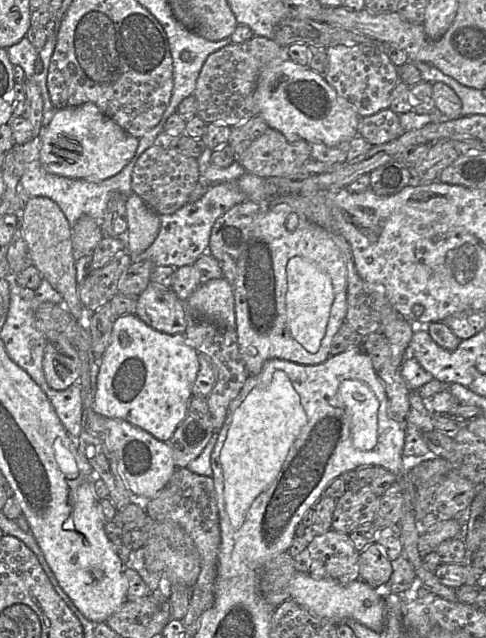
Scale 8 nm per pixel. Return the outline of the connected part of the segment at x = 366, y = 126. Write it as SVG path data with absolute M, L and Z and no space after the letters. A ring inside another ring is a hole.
M390 109L360 119L359 135L372 146L386 144L404 133L399 114Z

